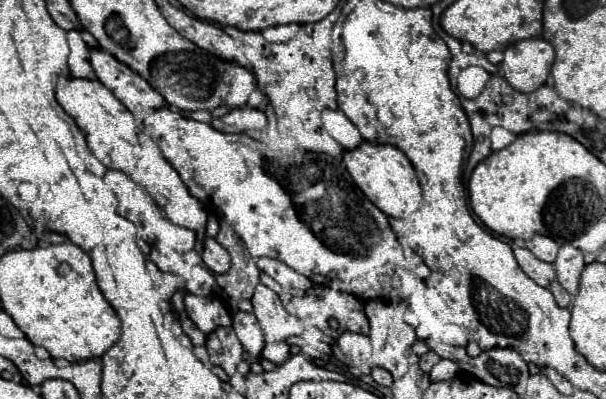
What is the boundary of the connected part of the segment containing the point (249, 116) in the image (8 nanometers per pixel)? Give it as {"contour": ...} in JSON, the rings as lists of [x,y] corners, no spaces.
{"contour":[[[237,107],[237,109],[231,109],[225,117],[213,119],[211,125],[223,133],[245,133],[249,129],[265,129],[267,117],[259,109]]]}

